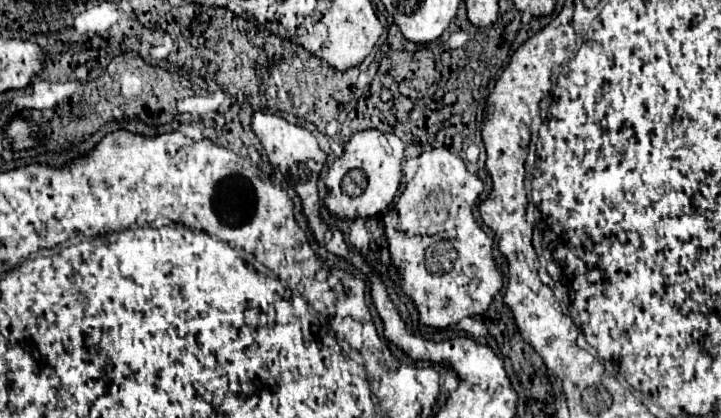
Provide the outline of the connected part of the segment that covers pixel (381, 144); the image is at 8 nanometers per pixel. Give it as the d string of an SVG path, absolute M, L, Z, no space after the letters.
M378 130L356 132L344 144L344 154L330 166L326 174L328 188L328 194L324 198L326 210L336 218L346 220L372 218L386 210L400 186L404 148L406 148L404 142L396 134L390 132L384 134Z

